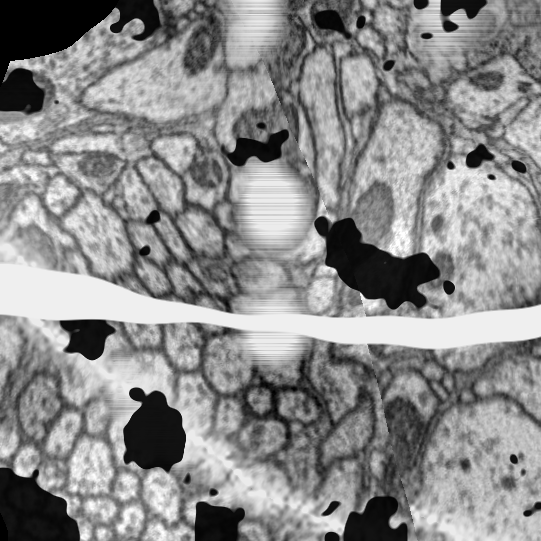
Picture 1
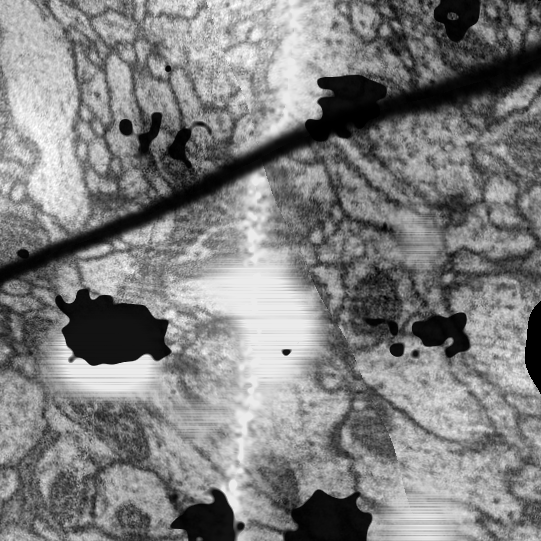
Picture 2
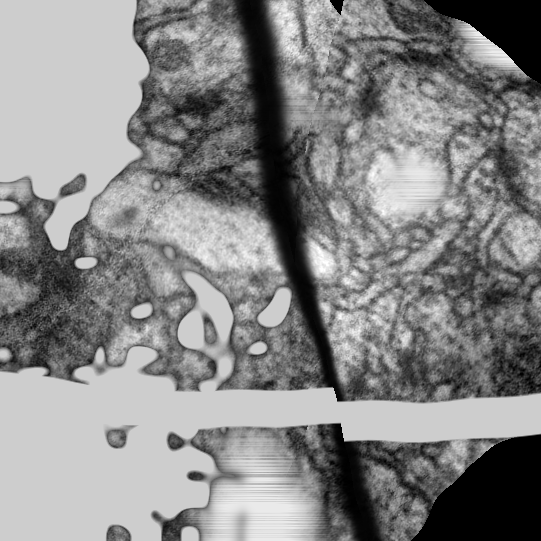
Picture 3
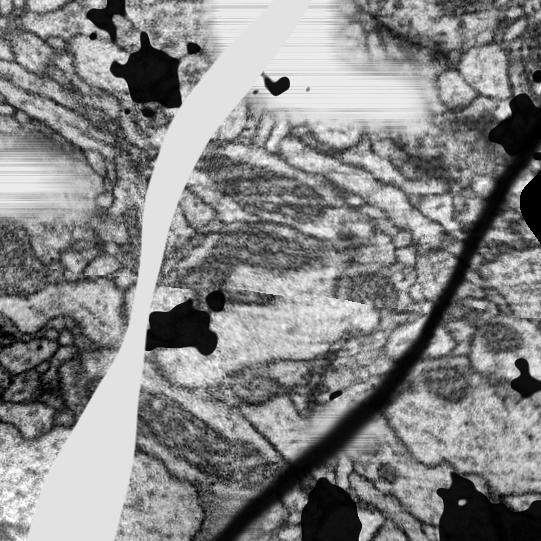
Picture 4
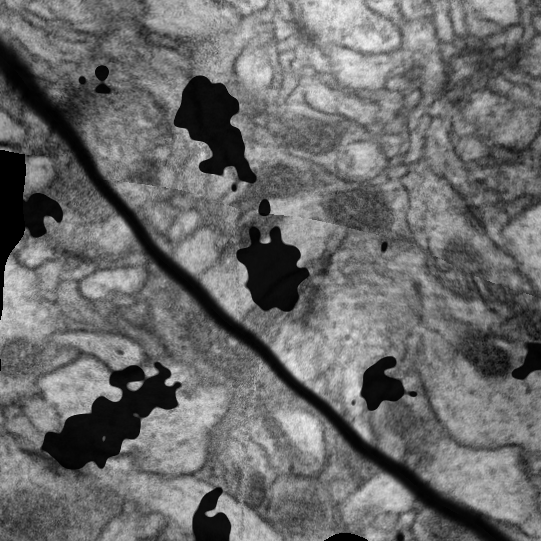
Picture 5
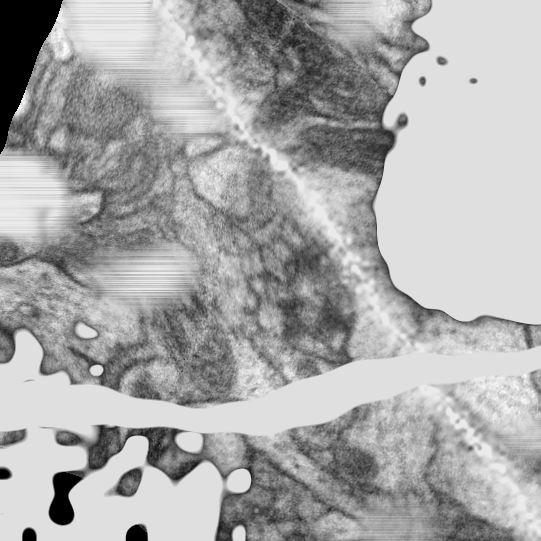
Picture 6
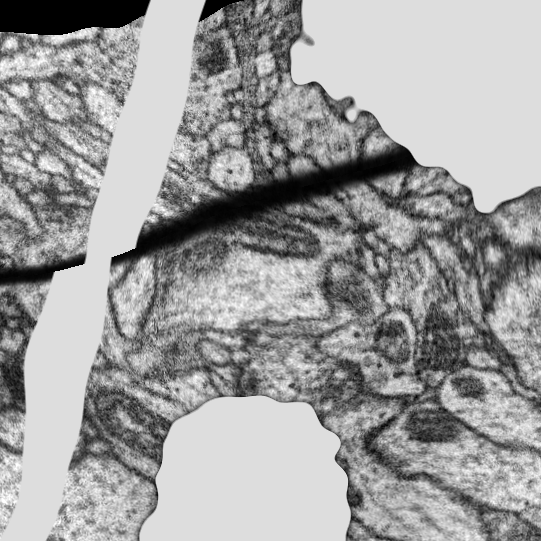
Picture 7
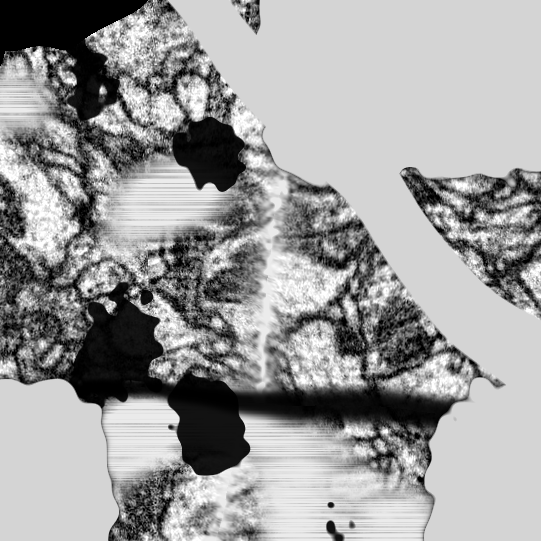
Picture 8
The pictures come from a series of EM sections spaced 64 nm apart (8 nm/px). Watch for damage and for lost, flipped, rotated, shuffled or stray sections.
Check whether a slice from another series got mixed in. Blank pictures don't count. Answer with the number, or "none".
1

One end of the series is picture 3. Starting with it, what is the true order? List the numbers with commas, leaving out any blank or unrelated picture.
3, 5, 4, 7, 2, 6, 8

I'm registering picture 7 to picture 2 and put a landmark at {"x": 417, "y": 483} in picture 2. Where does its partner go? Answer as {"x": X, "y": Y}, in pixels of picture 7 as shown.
{"x": 511, "y": 502}

